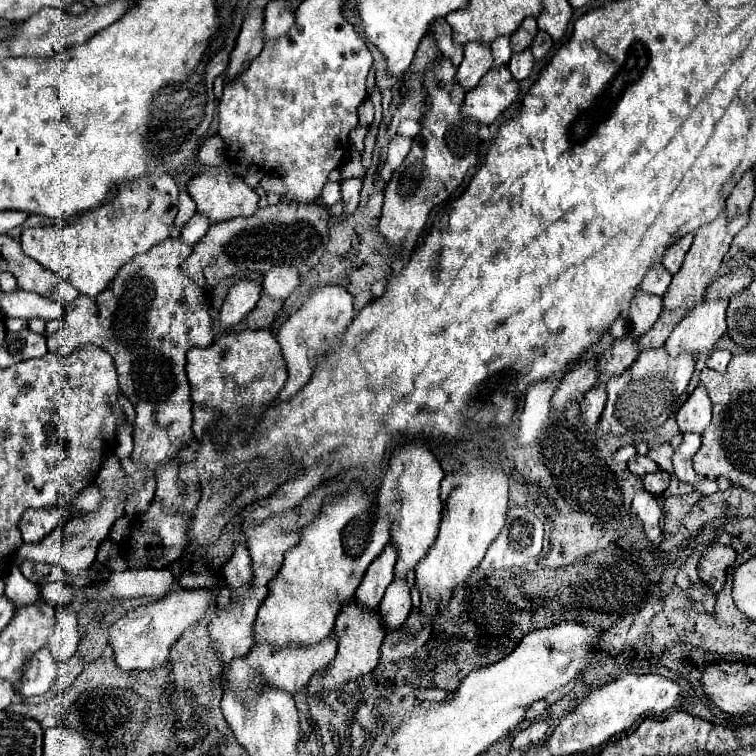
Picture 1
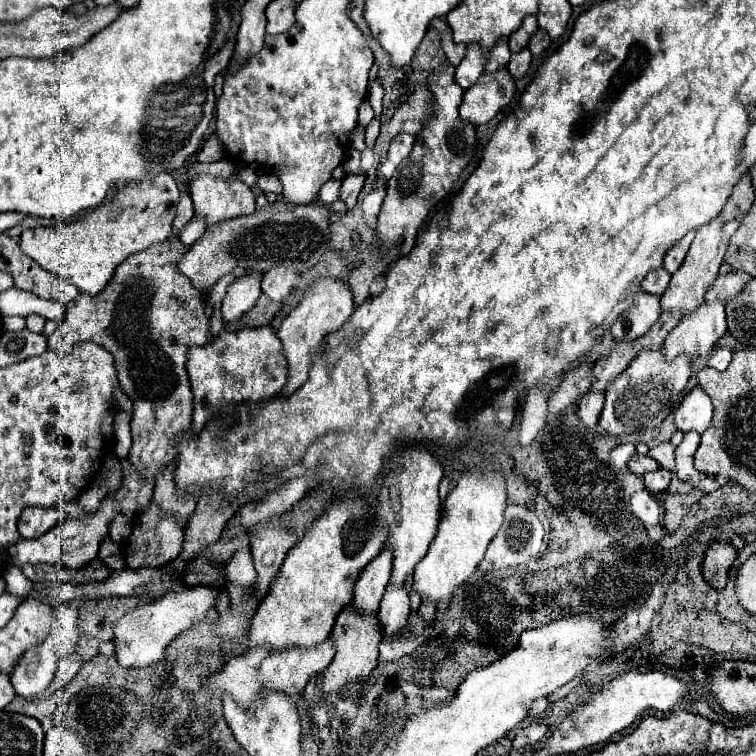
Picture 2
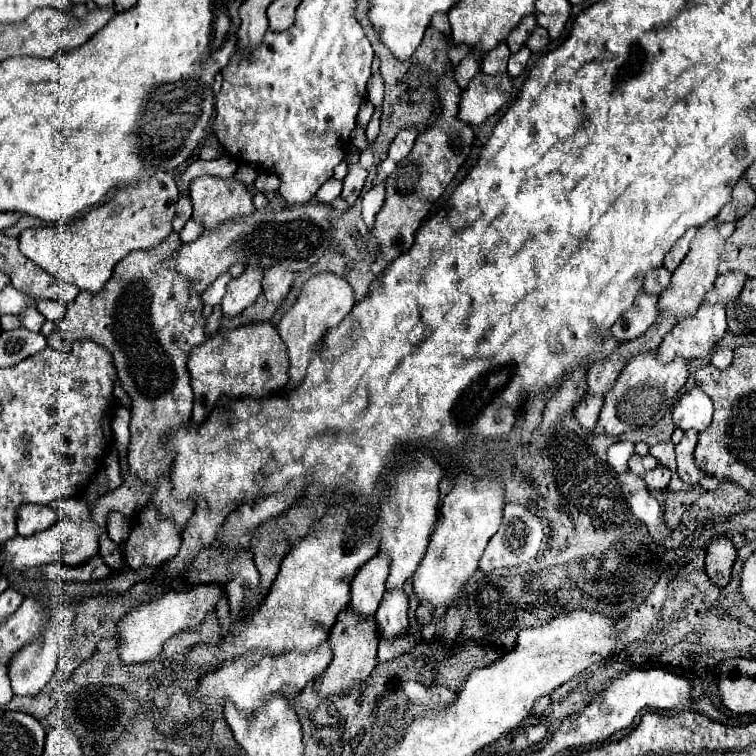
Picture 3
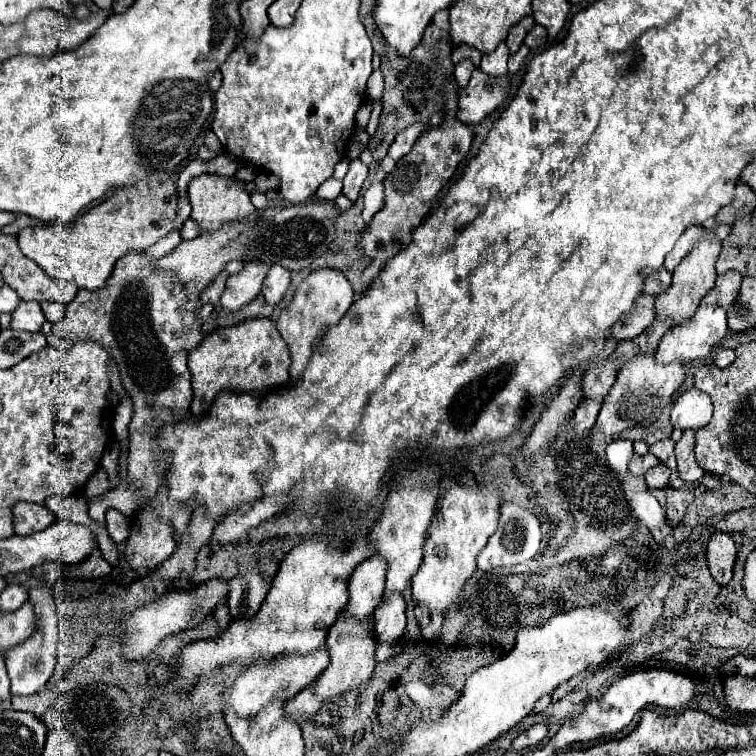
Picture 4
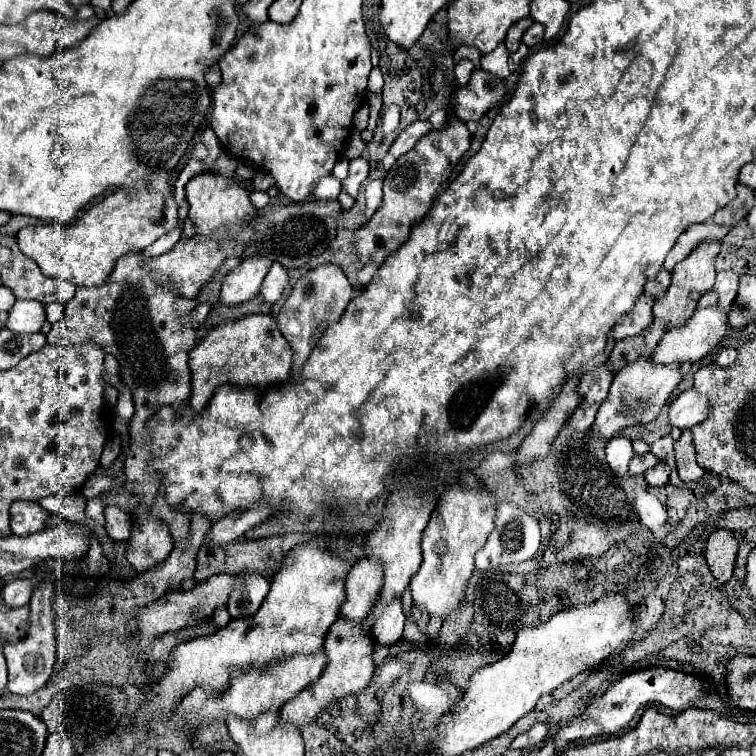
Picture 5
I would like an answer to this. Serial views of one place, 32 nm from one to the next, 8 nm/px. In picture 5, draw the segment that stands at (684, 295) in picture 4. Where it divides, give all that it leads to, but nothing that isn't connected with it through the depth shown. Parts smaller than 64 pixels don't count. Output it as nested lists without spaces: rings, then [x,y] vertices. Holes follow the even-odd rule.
[[[704,240],[674,268],[670,288],[664,292],[662,298],[656,298],[654,320],[666,322],[668,328],[676,328],[676,326],[682,326],[684,320],[688,320],[694,314],[698,300],[714,286],[714,276],[716,276],[714,260],[716,260],[718,252],[720,252],[718,240]]]

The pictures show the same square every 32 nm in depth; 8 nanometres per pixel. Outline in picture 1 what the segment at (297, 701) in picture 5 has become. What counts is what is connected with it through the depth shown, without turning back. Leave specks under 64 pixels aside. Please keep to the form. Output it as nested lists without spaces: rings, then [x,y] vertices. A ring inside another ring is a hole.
[[[350,600],[348,604],[344,604],[344,608],[340,610],[340,614],[336,618],[334,634],[338,636],[338,654],[328,668],[312,676],[308,683],[310,696],[320,696],[320,691],[336,693],[338,686],[342,686],[350,680],[362,678],[378,666],[380,646],[386,638],[386,628],[384,628],[384,622],[380,620],[380,612],[360,608],[354,600]]]

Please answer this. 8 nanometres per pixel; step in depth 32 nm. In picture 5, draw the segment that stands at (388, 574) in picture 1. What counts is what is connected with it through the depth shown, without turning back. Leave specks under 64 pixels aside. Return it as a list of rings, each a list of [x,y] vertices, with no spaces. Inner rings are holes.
[[[376,558],[358,560],[346,576],[346,602],[340,608],[340,616],[346,620],[364,620],[372,604],[380,596],[382,564]]]

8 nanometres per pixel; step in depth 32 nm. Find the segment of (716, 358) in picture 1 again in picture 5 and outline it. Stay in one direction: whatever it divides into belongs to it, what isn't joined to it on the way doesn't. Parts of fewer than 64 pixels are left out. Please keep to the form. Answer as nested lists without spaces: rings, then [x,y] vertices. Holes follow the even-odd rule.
[[[722,348],[722,350],[716,354],[716,364],[722,366],[722,368],[734,364],[734,360],[736,360],[736,350],[734,350],[734,348]]]

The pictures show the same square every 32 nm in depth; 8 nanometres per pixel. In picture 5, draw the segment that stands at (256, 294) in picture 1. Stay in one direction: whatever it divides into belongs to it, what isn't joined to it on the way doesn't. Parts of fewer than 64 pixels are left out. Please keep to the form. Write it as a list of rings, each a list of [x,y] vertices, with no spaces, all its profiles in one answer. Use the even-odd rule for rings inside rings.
[[[264,256],[242,260],[240,268],[230,272],[224,278],[222,292],[220,292],[220,304],[234,308],[238,304],[252,300],[260,292],[262,280],[268,274],[270,266],[272,266],[272,262]]]

